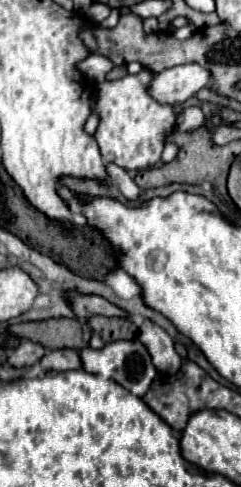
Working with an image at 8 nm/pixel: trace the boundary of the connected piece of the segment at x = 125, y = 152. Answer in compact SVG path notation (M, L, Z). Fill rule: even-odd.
M143 69L137 75L127 75L119 81L103 81L97 85L95 111L99 113L101 121L95 131L95 139L105 163L117 163L127 171L143 171L161 161L165 137L175 129L175 107L157 103L149 95L149 83L153 75L153 71Z

